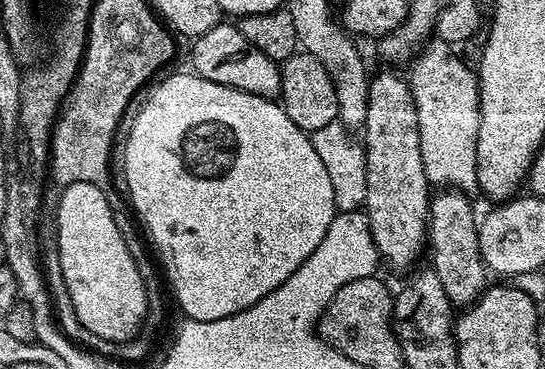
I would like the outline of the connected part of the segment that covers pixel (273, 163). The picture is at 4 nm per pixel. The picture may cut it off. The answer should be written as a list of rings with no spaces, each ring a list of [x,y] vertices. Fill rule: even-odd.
[[[193,72],[174,73],[166,77],[150,93],[150,98],[142,105],[142,110],[134,117],[130,125],[130,134],[126,137],[126,154],[122,161],[126,164],[126,189],[129,204],[136,214],[137,220],[146,224],[150,232],[148,241],[151,246],[158,248],[162,256],[161,268],[164,270],[165,280],[174,288],[174,297],[180,308],[186,312],[185,316],[191,321],[211,321],[224,319],[228,315],[236,315],[252,303],[264,299],[276,287],[320,247],[320,239],[328,235],[328,227],[332,223],[336,208],[333,201],[331,176],[324,167],[323,160],[316,153],[310,142],[310,134],[305,133],[283,111],[277,100],[269,97],[257,97],[232,87],[224,87],[220,83],[212,83],[208,79],[199,77]]]

